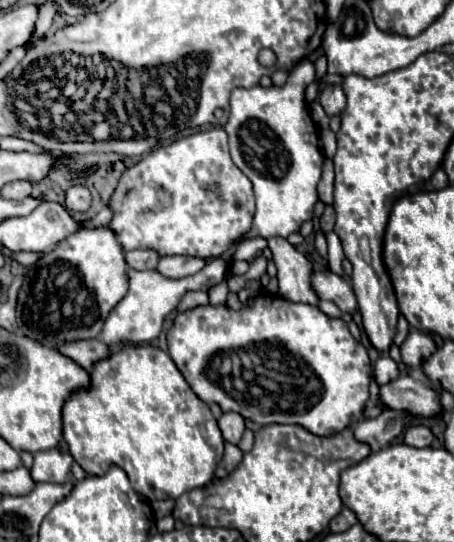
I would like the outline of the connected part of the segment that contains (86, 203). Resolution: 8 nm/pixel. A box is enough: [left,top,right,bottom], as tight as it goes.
[66,186,92,212]

